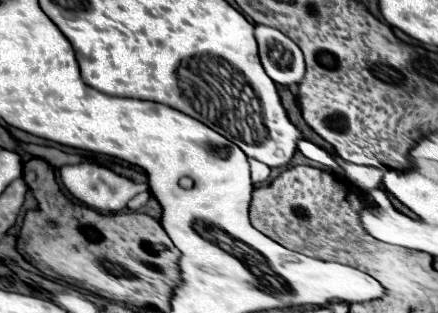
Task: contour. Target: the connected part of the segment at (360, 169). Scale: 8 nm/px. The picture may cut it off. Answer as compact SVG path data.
M331 154L331 156L344 168L346 176L358 188L366 188L366 190L380 190L382 188L382 176L384 176L384 172L380 168L374 168L374 166L358 166L358 164L352 164L352 162L342 160L338 155Z

